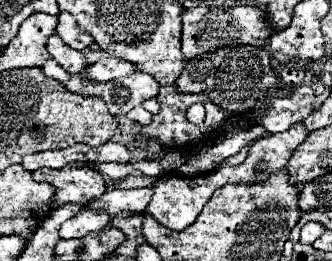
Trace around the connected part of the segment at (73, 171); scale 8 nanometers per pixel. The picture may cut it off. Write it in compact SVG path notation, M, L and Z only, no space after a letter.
M74 162L60 170L40 168L34 172L34 180L48 182L56 188L54 206L86 204L108 192L104 176L88 168L84 162Z

